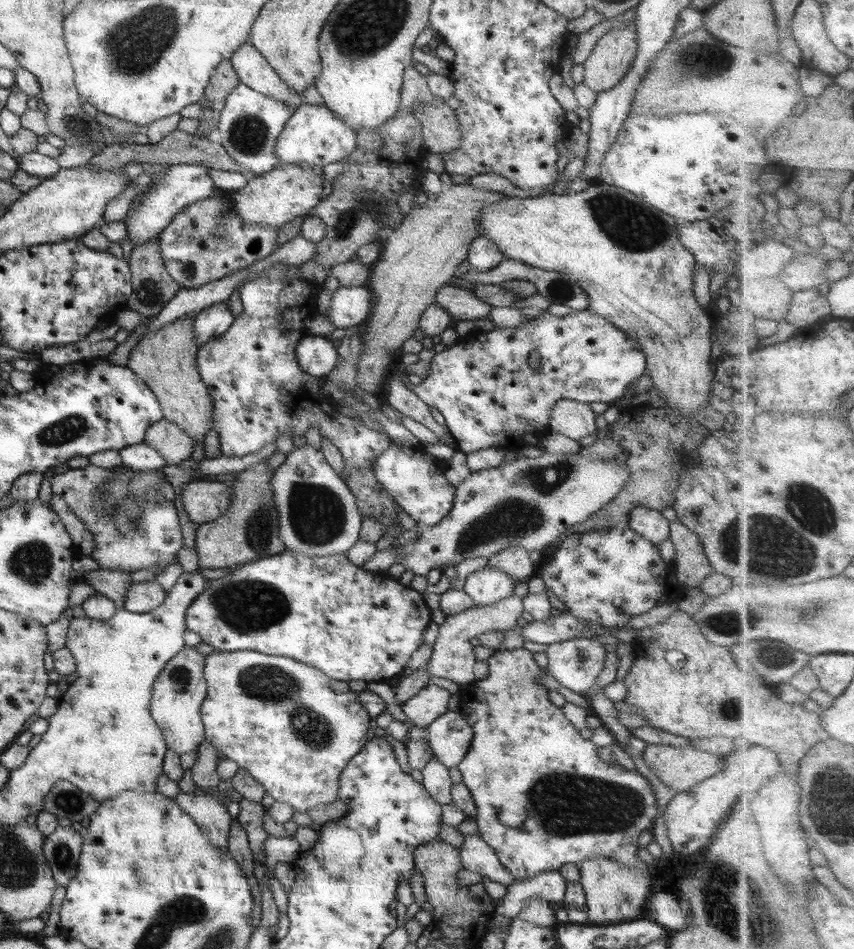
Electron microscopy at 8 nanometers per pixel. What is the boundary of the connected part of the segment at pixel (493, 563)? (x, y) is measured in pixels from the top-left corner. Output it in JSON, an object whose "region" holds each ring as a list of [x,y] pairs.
{"region":[[[508,547],[492,555],[487,566],[508,573],[514,582],[528,581],[536,575],[537,569],[537,566],[532,562],[532,557],[530,558],[530,552],[522,547]]]}

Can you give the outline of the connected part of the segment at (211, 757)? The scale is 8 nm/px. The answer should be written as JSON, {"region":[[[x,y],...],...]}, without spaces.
{"region":[[[207,741],[202,742],[197,752],[197,759],[191,768],[191,773],[196,786],[206,792],[216,791],[221,778],[216,770],[216,764],[220,760],[218,750]]]}

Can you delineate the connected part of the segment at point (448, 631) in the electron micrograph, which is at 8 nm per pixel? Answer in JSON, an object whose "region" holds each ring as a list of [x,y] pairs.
{"region":[[[517,595],[494,602],[488,606],[472,607],[471,609],[448,615],[444,622],[440,624],[438,638],[432,644],[432,654],[428,663],[429,676],[451,680],[460,686],[475,682],[473,673],[475,659],[473,647],[470,644],[470,638],[478,638],[478,635],[486,631],[506,631],[518,627],[518,618],[524,612],[522,598]]]}

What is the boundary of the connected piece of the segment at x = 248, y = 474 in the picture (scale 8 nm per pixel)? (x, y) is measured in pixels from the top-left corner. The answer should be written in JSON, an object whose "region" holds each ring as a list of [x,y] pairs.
{"region":[[[264,457],[251,468],[235,474],[236,479],[230,482],[232,503],[230,503],[228,510],[224,511],[224,515],[219,519],[202,523],[197,528],[194,548],[199,558],[199,570],[205,568],[235,568],[238,565],[260,560],[267,556],[274,556],[286,550],[284,543],[278,537],[278,521],[276,521],[278,511],[276,511],[276,505],[274,505],[274,491],[272,491],[270,484],[275,470],[269,468],[268,461],[268,457]]]}

